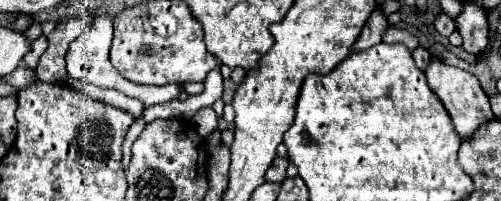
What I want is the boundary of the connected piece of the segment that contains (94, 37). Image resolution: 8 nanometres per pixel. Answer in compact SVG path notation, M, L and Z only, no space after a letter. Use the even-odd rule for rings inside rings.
M107 16L95 18L93 24L69 48L69 52L67 52L67 74L71 78L77 78L77 80L89 80L95 86L113 88L117 92L133 96L133 98L141 100L145 106L161 104L161 102L171 102L171 100L179 98L181 88L177 84L173 84L173 86L139 86L139 84L133 84L133 82L121 78L119 72L115 70L115 66L109 60L111 40L113 40L113 22L111 22L111 18L107 18Z

